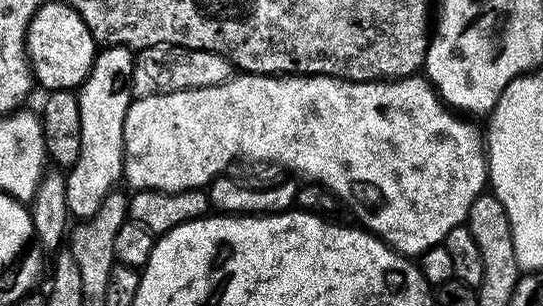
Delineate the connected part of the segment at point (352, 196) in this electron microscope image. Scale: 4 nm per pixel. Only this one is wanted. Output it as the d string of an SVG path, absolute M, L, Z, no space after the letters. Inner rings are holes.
M234 74L223 84L204 86L196 90L180 90L163 96L143 96L135 99L124 118L124 138L126 139L125 179L130 179L131 189L155 188L161 192L183 192L189 188L205 189L211 180L223 175L233 160L243 156L246 160L263 160L266 164L279 164L287 168L287 173L297 174L307 181L323 184L330 192L341 198L347 209L354 211L359 225L367 232L374 233L389 248L395 248L407 258L417 258L424 250L445 241L448 230L466 223L468 210L472 202L483 195L488 184L488 148L484 143L484 132L477 128L475 121L463 118L457 111L451 110L442 97L434 90L433 84L425 75L415 74L399 80L335 80L332 76L256 76L253 74Z

